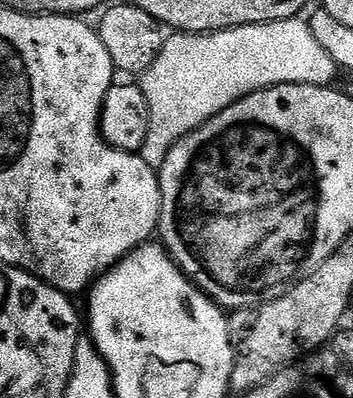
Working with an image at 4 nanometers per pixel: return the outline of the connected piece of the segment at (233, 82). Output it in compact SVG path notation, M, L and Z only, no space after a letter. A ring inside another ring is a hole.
M300 17L203 35L169 34L154 65L142 76L152 122L144 142L144 160L154 168L163 168L175 143L179 144L191 131L222 113L222 109L255 91L278 85L328 87L336 81L336 75L334 57L318 45L307 22Z

